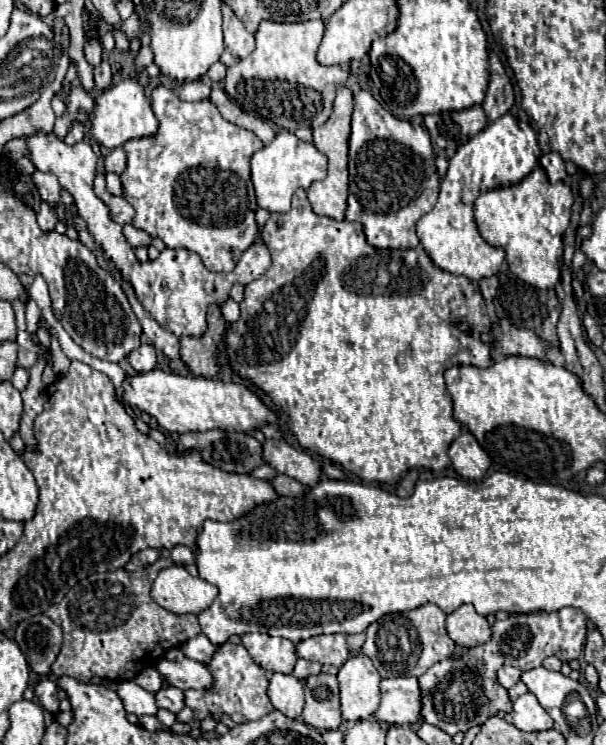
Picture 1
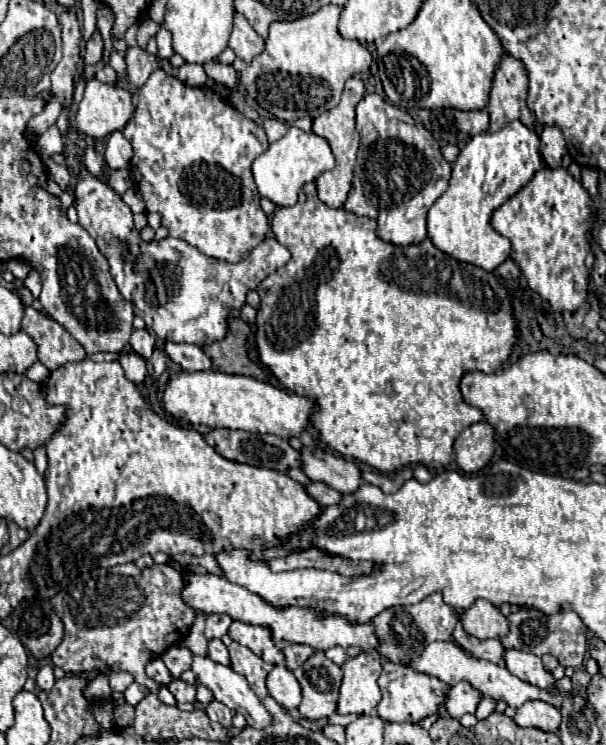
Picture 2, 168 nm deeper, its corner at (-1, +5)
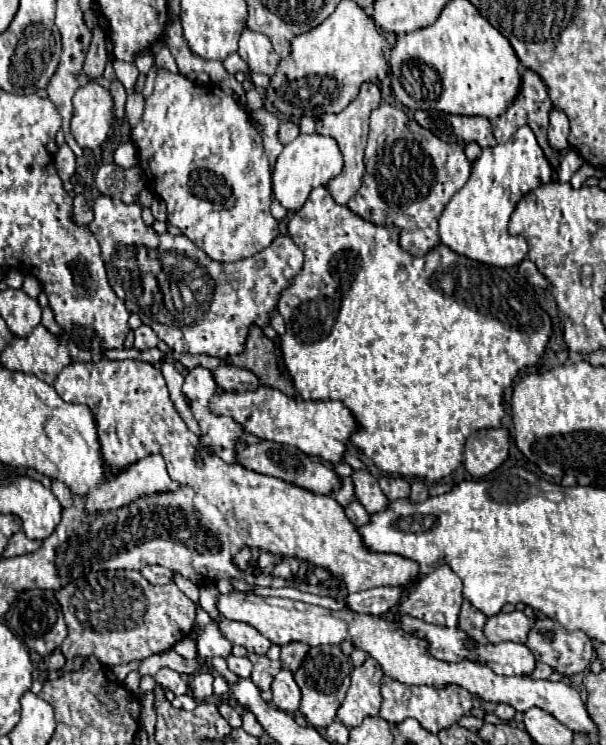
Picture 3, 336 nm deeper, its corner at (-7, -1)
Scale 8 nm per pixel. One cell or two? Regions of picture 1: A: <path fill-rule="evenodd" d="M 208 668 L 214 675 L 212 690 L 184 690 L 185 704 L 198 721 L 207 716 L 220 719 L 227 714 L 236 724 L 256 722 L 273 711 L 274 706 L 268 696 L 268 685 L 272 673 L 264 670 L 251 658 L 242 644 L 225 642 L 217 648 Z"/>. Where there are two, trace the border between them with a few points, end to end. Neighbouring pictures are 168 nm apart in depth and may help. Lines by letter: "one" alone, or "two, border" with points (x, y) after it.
A: one

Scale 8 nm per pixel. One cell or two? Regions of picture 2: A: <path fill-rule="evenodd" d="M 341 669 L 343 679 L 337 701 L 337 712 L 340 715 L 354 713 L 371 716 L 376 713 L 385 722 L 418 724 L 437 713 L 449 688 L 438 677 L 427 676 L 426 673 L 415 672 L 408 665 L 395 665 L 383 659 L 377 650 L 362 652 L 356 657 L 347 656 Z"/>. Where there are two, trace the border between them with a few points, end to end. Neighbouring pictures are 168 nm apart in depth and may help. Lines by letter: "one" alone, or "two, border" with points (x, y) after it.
A: two, border (383, 659), (381, 661), (381, 672), (377, 679), (381, 698), (374, 709), (375, 712)

